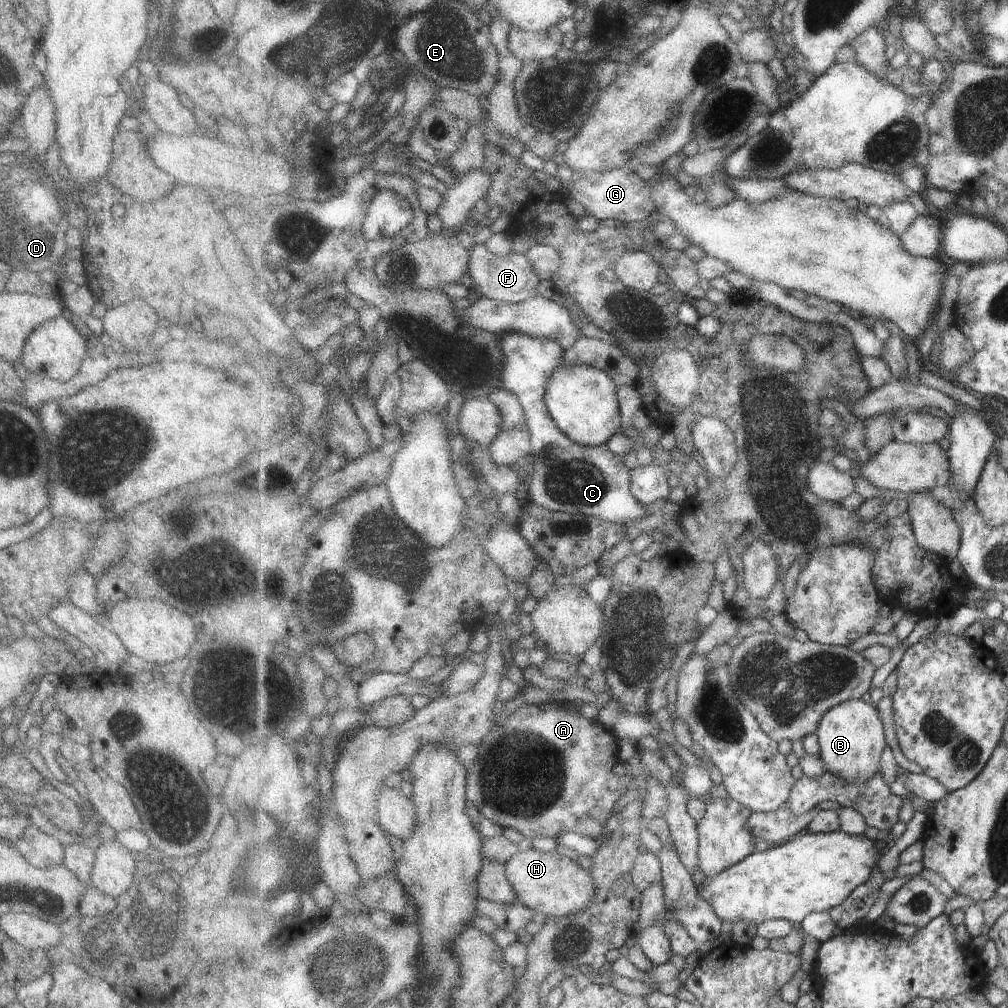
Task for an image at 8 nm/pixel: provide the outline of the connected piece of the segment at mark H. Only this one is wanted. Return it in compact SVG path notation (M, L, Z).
M533 837L531 845L532 847L527 849L515 850L515 856L506 864L509 883L515 888L519 901L536 913L545 914L547 917L563 917L587 910L597 895L597 886L588 869L583 870L577 861L555 851L557 845L552 837Z

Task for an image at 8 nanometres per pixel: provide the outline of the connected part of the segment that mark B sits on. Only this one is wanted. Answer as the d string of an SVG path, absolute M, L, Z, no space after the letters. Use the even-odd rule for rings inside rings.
M860 698L847 700L827 710L816 730L820 756L823 758L826 771L833 772L839 778L853 784L867 784L880 772L881 756L887 746L887 736L877 707Z

